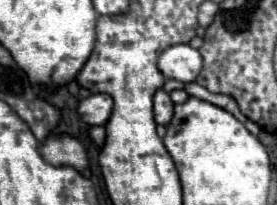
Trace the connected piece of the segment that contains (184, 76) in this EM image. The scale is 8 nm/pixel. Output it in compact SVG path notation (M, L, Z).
M176 44L160 54L158 68L166 78L180 82L192 82L202 70L202 56L188 44Z

